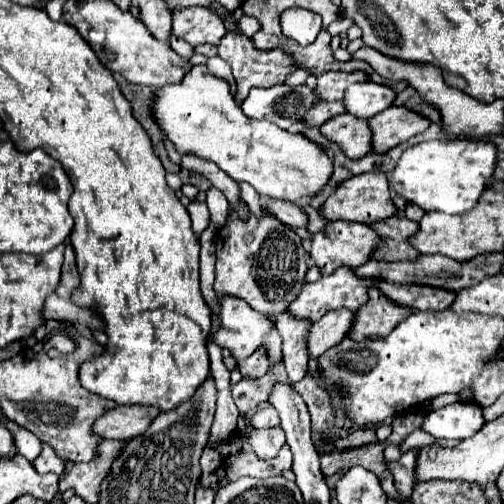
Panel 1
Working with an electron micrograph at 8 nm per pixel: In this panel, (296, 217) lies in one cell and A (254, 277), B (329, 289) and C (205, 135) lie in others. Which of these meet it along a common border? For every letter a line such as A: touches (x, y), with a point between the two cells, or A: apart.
A: touches (275, 217)
B: apart
C: touches (281, 199)

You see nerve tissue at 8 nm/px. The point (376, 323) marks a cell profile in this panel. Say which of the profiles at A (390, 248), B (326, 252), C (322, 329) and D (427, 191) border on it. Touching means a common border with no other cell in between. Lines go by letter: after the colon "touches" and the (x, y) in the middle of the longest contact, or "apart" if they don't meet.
A: apart
B: apart
C: touches (351, 324)
D: apart

